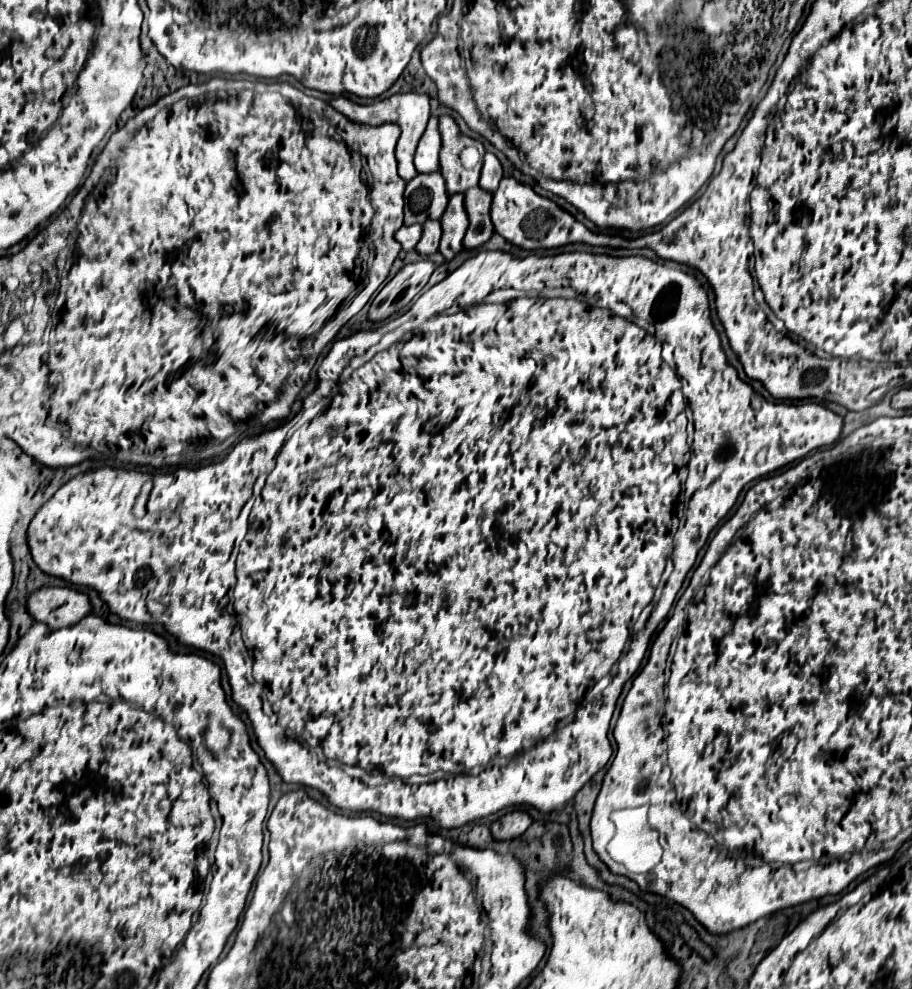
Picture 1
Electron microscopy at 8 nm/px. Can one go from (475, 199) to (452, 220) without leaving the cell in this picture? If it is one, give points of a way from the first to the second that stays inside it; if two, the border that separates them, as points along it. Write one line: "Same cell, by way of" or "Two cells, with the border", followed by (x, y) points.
Two cells, with the border (463, 193), (463, 195), (465, 196), (464, 206), (469, 218), (469, 226), (466, 235), (463, 239), (464, 249)

